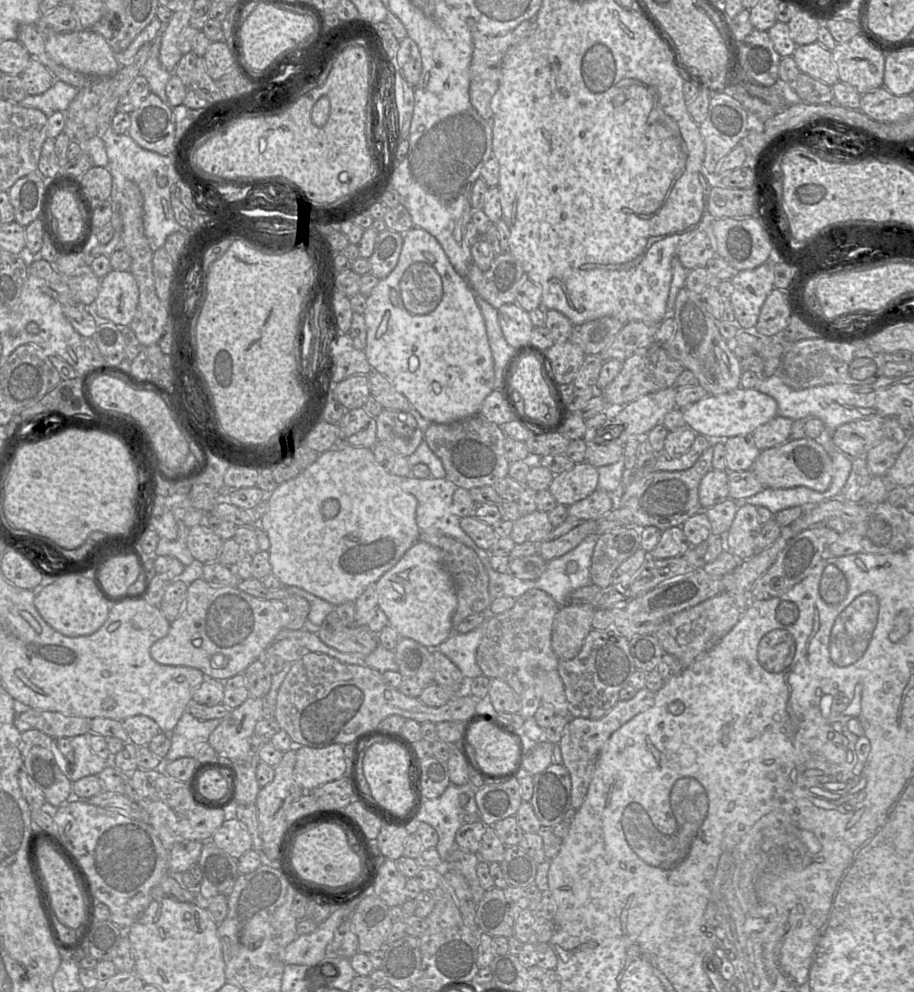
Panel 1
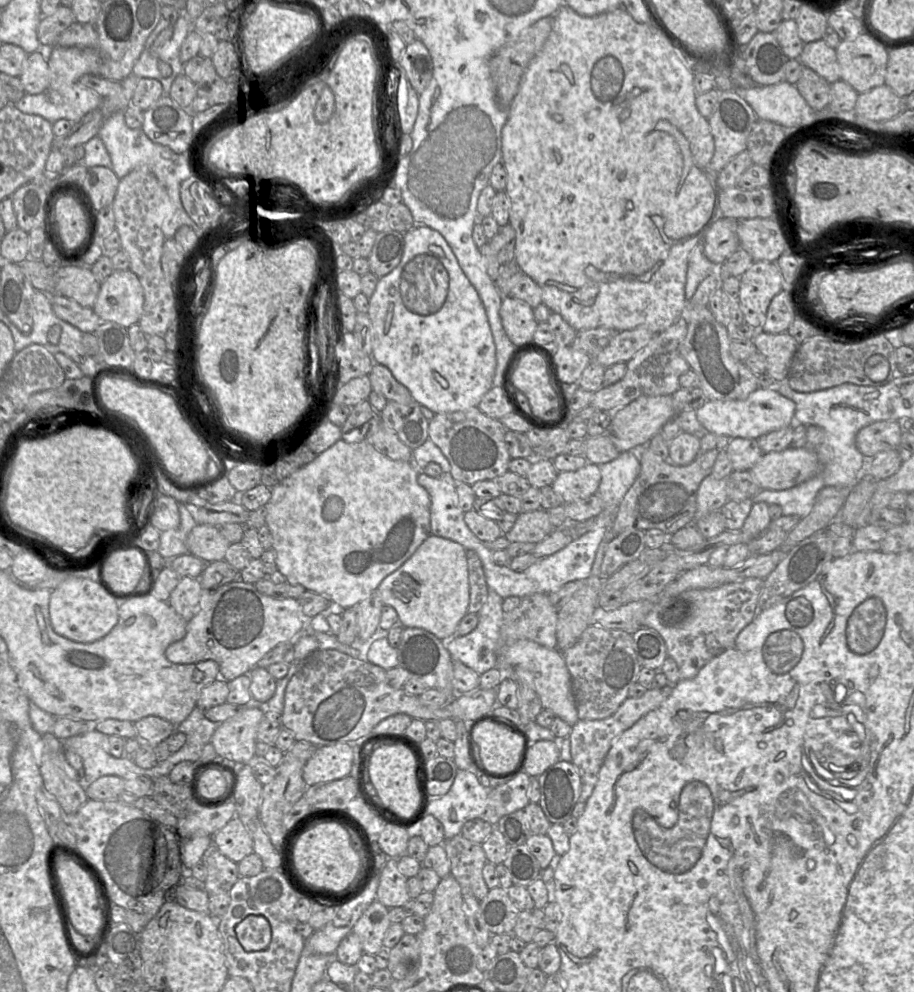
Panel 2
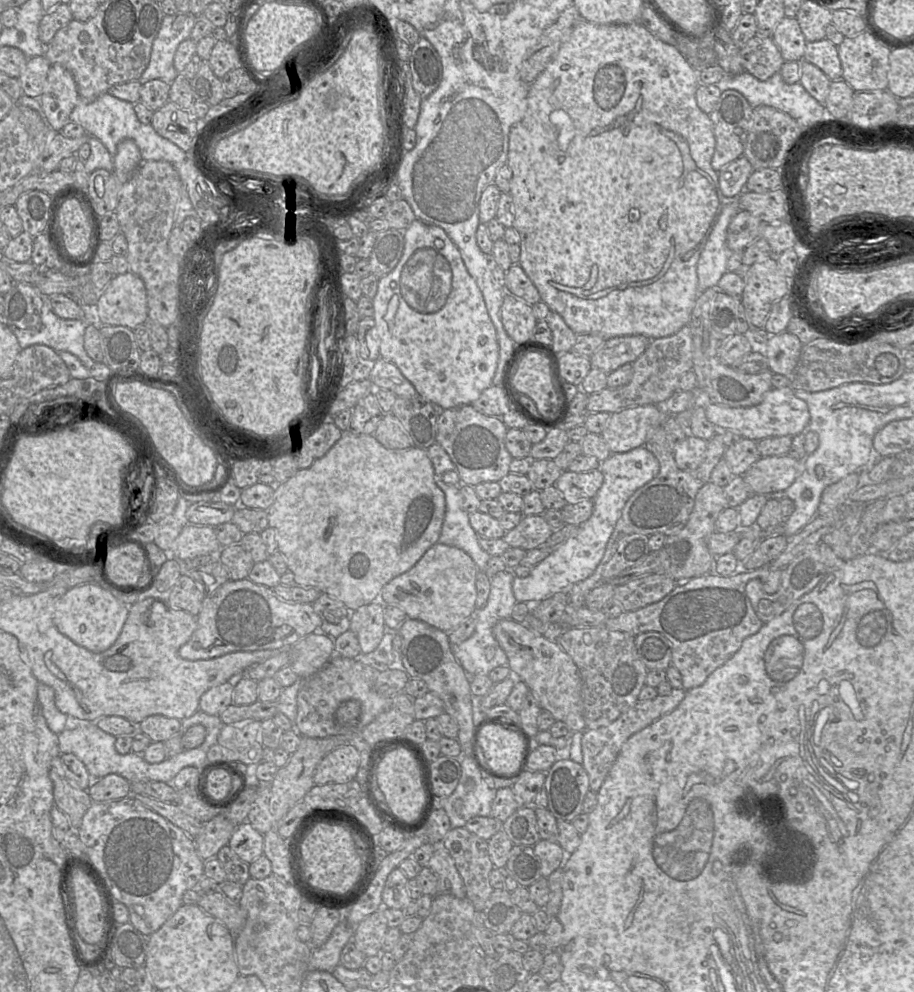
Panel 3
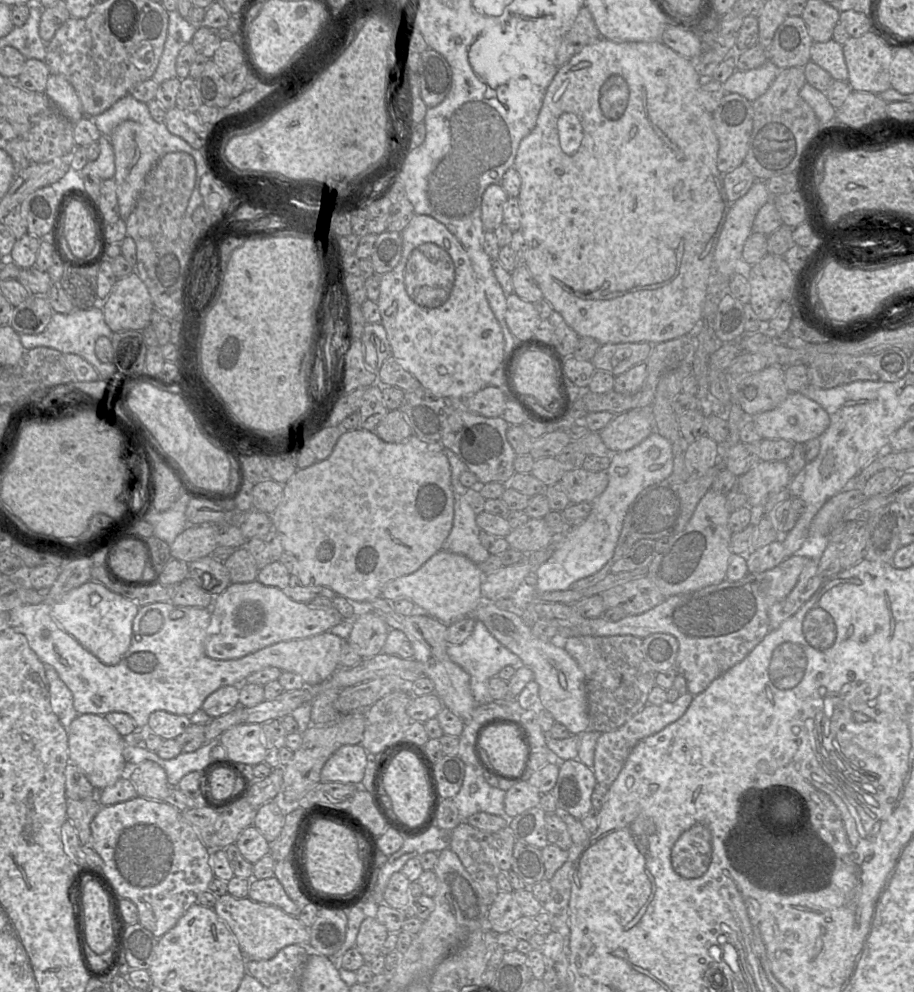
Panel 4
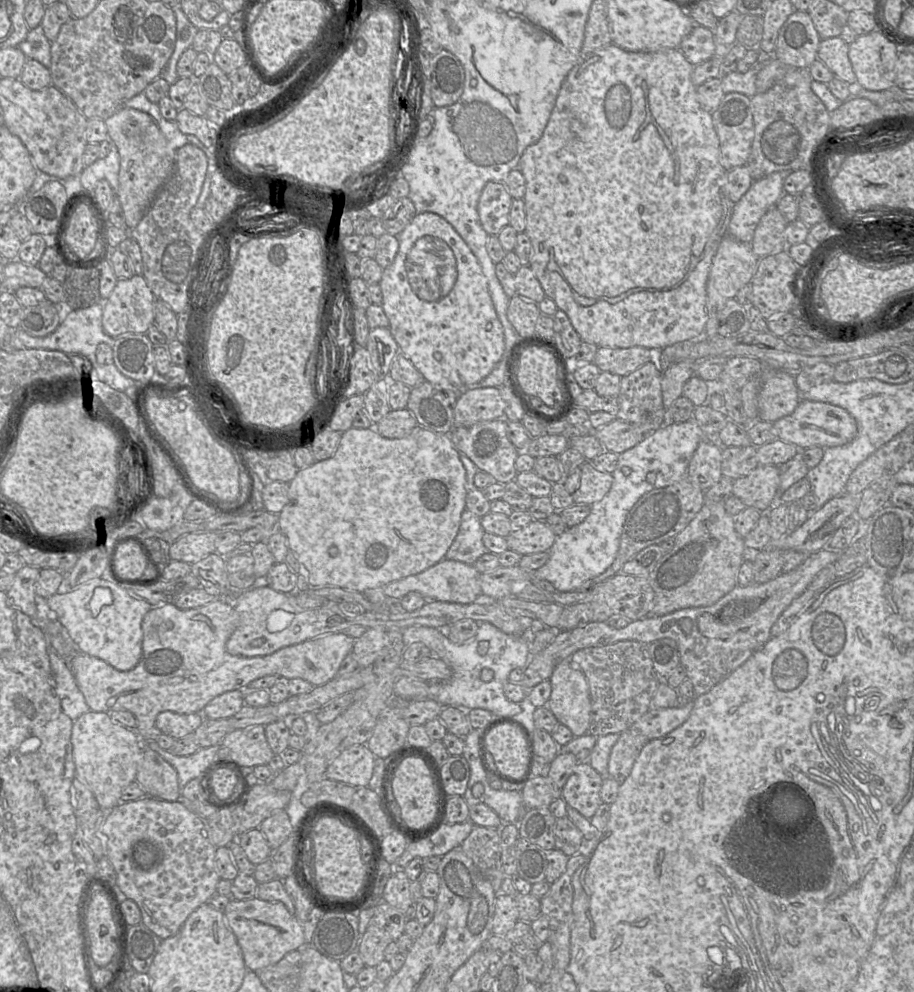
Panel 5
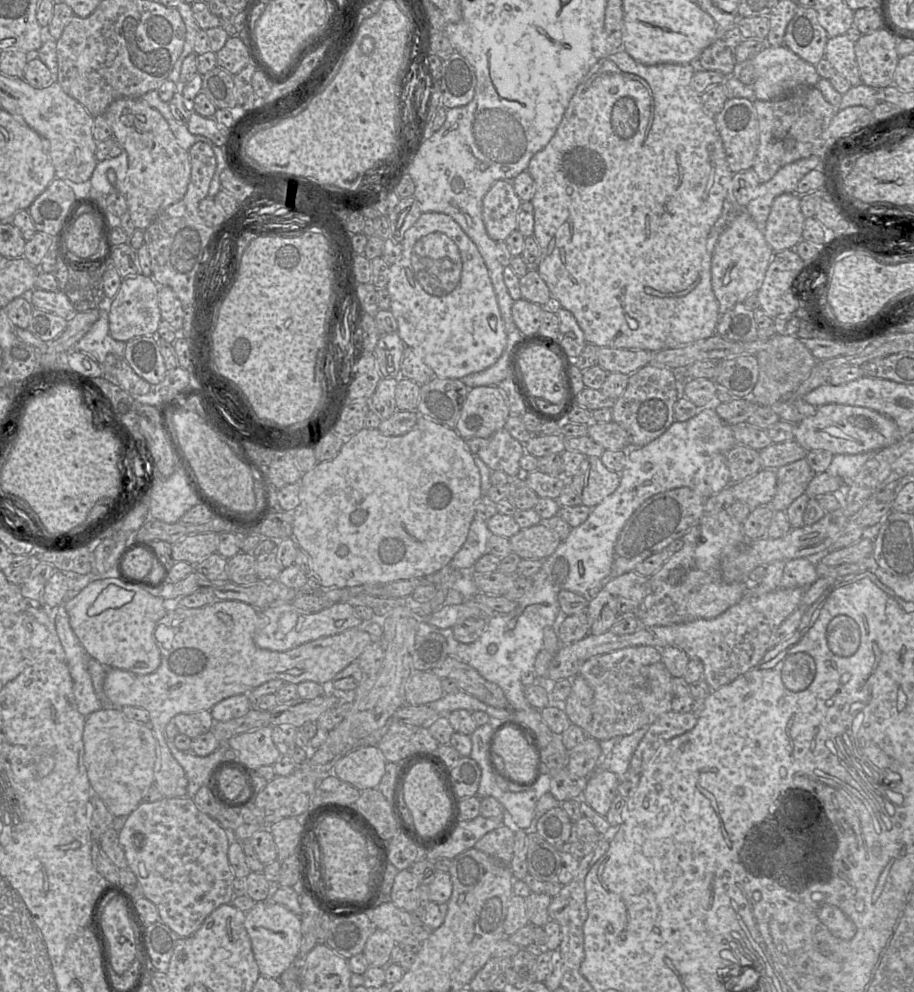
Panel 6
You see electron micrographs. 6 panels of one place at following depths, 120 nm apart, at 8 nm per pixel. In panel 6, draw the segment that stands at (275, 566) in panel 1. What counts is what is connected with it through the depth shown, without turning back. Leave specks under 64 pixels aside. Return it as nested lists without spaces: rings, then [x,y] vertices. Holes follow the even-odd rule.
[[[420,417],[411,431],[402,436],[388,436],[378,429],[362,429],[346,438],[339,454],[332,460],[317,464],[300,479],[300,502],[293,510],[293,533],[295,542],[311,556],[313,571],[322,587],[345,588],[365,584],[387,584],[393,581],[423,577],[434,574],[449,565],[449,562],[464,544],[471,522],[475,517],[476,504],[482,497],[481,477],[474,462],[474,455],[455,428],[438,424]]]

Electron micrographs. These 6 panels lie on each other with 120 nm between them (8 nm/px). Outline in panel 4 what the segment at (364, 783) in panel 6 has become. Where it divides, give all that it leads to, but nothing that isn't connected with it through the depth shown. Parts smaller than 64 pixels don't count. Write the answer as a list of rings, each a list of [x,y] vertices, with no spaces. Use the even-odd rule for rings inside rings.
[[[361,744],[340,747],[323,766],[321,782],[361,785],[368,763],[368,752]]]

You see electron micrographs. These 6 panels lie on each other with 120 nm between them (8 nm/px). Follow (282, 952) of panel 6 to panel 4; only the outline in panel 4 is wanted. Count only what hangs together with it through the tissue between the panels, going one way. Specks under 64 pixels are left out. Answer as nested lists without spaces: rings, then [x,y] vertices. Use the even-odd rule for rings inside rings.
[[[227,893],[218,897],[213,910],[234,935],[246,960],[271,959],[282,948],[292,944],[309,947],[309,928],[298,917],[293,917],[276,906],[254,902],[248,897],[237,899]]]

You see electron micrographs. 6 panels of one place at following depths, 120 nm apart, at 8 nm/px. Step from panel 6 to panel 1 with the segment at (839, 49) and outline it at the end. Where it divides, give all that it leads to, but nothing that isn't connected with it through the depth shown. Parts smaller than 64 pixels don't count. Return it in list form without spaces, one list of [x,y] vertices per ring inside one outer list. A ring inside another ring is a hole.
[[[820,43],[797,46],[792,57],[800,73],[831,87],[839,81],[832,53]]]

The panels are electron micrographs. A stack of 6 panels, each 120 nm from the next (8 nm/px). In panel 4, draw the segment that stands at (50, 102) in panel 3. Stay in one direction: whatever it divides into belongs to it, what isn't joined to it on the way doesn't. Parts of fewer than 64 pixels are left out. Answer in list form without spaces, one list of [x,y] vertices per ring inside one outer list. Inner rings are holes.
[[[50,74],[45,94],[73,123],[83,116],[80,99],[71,83],[61,75]]]

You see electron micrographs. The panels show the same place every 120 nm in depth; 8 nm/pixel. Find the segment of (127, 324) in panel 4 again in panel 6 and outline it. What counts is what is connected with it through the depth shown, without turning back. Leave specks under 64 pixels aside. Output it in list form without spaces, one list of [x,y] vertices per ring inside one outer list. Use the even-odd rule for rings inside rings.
[[[139,274],[122,279],[118,292],[107,302],[110,335],[122,342],[137,336],[154,335],[161,322],[158,293],[159,285],[152,276]]]

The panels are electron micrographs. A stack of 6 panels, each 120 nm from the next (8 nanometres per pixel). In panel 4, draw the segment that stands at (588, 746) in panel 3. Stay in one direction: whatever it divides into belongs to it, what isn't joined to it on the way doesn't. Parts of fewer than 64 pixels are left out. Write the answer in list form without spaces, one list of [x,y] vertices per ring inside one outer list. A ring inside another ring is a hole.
[[[687,692],[673,702],[668,701],[661,705],[647,704],[619,728],[602,733],[595,746],[592,767],[597,783],[611,785],[618,777],[633,748],[643,739],[662,731],[679,720],[685,714],[693,699],[694,696]]]

